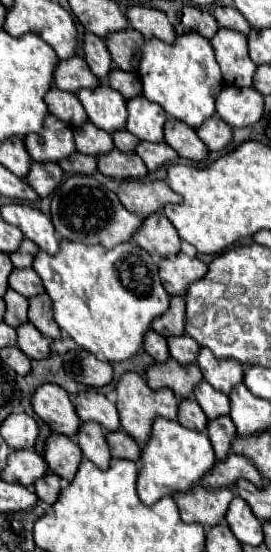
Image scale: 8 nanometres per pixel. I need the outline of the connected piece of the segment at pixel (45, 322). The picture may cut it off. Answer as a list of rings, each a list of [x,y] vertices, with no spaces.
[[[41,293],[41,295],[31,297],[27,317],[29,317],[29,323],[35,325],[43,337],[47,337],[51,341],[61,339],[59,327],[57,327],[57,323],[53,323],[53,309],[49,303],[49,295]]]

